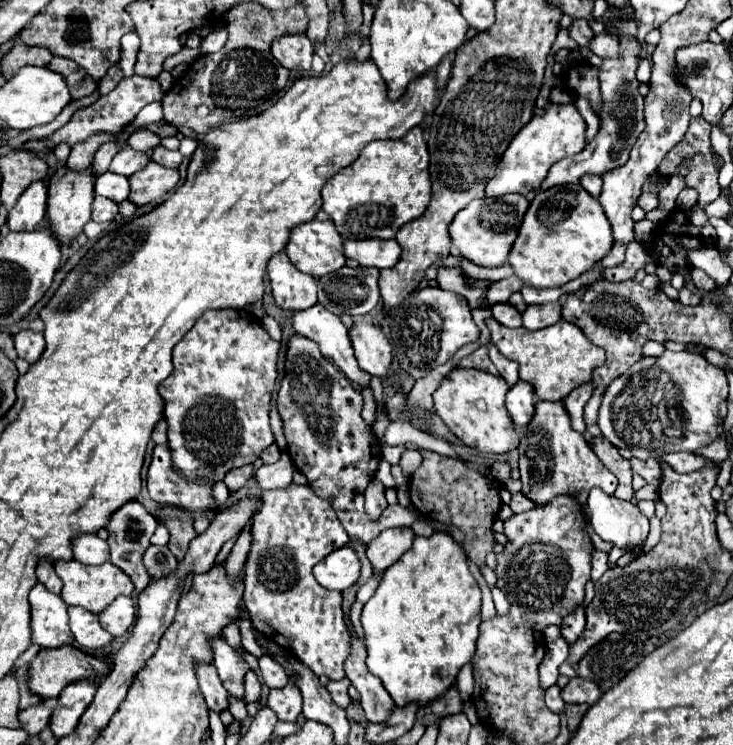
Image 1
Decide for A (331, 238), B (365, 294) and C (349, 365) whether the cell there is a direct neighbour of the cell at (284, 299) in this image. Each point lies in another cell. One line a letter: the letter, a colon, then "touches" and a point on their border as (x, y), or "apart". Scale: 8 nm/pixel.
A: touches (298, 268)
B: touches (317, 289)
C: touches (305, 308)

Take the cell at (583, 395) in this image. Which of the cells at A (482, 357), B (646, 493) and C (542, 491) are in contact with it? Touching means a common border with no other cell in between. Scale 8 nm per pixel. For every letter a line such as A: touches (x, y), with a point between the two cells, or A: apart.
A: apart
B: apart
C: touches (571, 418)

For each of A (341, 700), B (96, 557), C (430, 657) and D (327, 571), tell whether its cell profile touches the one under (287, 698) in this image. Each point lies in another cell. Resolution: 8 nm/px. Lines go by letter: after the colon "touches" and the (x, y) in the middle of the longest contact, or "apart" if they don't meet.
A: apart
B: apart
C: apart
D: apart

